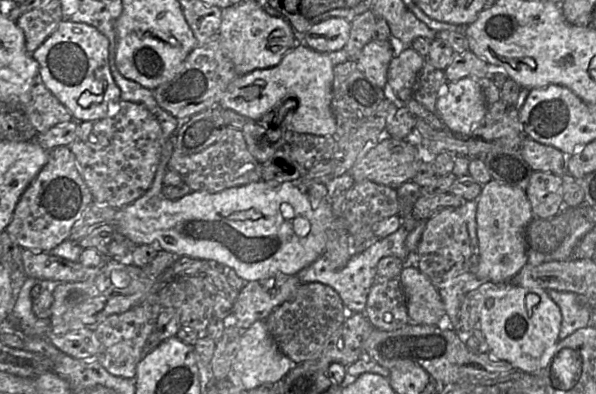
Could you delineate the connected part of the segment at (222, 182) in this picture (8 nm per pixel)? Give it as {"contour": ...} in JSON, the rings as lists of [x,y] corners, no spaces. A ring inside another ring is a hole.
{"contour":[[[225,127],[219,139],[199,153],[172,153],[167,166],[178,172],[192,191],[216,193],[262,180],[262,164],[248,150],[242,131],[232,127]]]}

